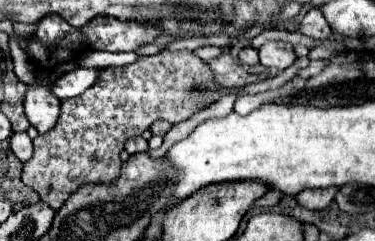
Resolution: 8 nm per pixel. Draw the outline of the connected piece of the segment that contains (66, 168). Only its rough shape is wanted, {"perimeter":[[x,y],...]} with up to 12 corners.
{"perimeter":[[191,50],[103,68],[33,140],[21,180],[59,210],[113,184],[125,142],[221,96]]}

